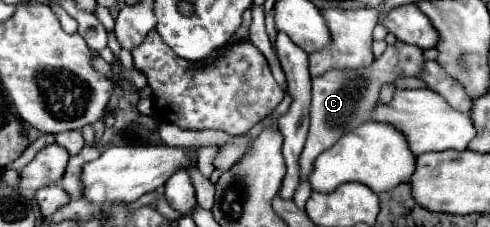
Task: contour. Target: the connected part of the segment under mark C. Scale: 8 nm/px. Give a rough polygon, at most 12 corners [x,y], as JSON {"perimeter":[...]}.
{"perimeter":[[388,45],[362,69],[312,77],[300,209],[316,157],[368,123],[382,85],[418,77],[424,51]]}

